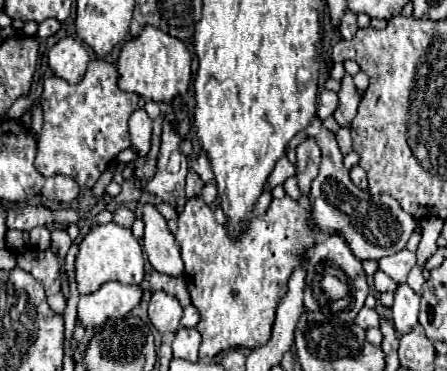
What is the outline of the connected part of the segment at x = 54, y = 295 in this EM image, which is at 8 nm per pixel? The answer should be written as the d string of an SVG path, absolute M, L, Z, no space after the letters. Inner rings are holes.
M29 249L27 255L19 255L17 263L21 269L25 269L27 273L31 273L39 281L43 281L49 305L53 307L53 311L63 313L67 301L61 291L61 279L59 279L61 267L59 267L57 255L49 249L49 251L43 251L43 259L37 259L37 251L39 250Z

